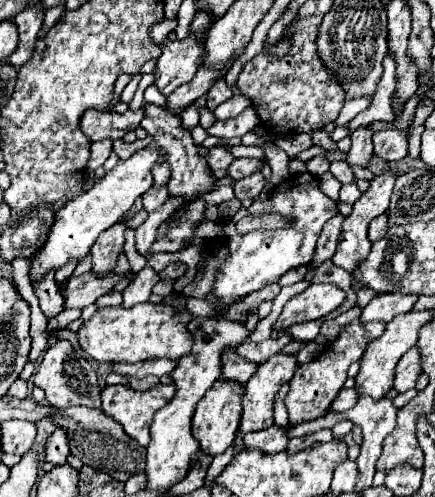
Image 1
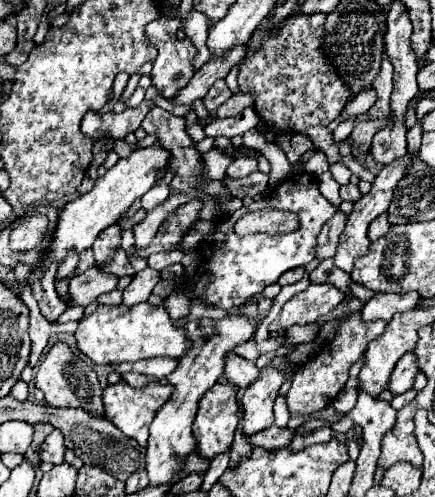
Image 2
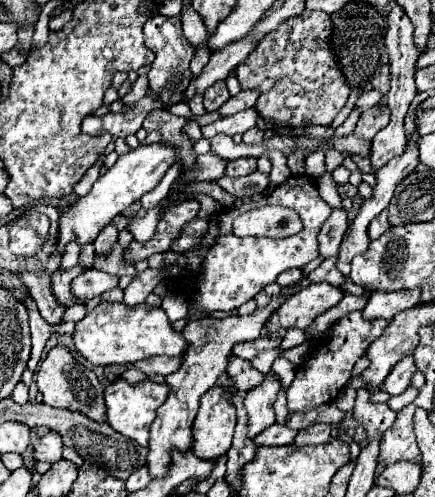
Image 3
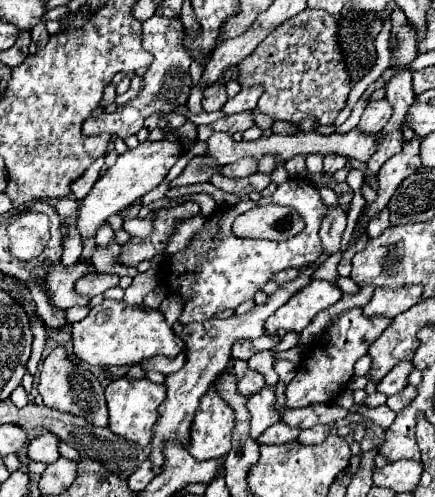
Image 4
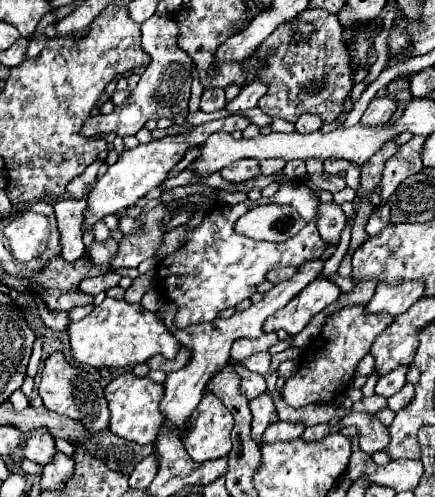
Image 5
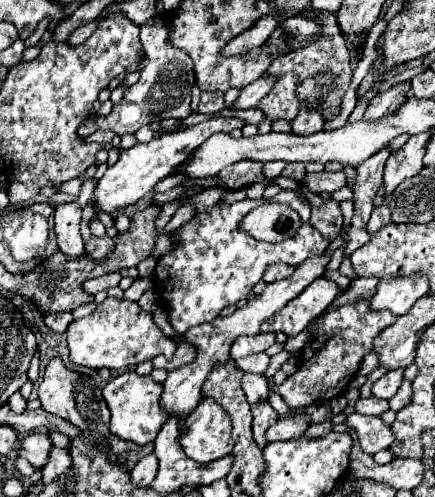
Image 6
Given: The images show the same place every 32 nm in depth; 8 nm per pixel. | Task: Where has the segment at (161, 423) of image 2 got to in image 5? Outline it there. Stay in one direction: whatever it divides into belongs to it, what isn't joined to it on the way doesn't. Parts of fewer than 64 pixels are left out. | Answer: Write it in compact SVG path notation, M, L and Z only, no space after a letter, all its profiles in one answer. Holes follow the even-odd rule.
M316 258L316 260L308 260L308 264L302 264L298 268L298 272L290 278L290 280L284 280L284 282L278 282L274 284L260 302L252 302L250 308L242 310L242 312L234 312L230 318L216 318L212 322L204 322L204 324L194 324L192 328L186 328L184 332L176 330L174 336L180 344L188 346L192 350L192 360L176 370L176 372L170 372L166 382L164 382L164 398L160 402L160 412L166 416L164 424L174 424L178 428L178 432L184 432L186 430L186 424L188 424L188 418L190 414L196 410L198 402L202 400L204 396L204 388L206 388L206 382L212 378L212 372L216 372L216 368L220 368L220 364L228 364L230 360L230 348L234 344L234 340L238 338L254 338L254 336L260 336L262 334L262 324L268 316L272 316L276 310L284 308L300 290L304 290L312 280L316 280L324 268L324 262L326 258Z

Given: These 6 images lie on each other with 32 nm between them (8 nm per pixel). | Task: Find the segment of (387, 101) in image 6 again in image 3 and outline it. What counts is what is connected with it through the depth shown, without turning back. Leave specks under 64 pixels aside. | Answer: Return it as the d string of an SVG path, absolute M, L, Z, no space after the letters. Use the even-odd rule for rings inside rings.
M372 106L362 112L358 124L356 124L356 134L364 136L364 140L372 140L372 136L382 130L390 120L390 108L388 106Z

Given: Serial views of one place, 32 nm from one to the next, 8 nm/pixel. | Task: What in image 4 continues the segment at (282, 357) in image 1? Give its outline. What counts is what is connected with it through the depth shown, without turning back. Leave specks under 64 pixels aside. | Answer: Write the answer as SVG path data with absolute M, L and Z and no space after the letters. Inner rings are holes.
M264 386L264 390L260 390L256 396L248 398L248 410L252 414L252 422L250 422L250 436L254 440L258 440L258 436L270 426L276 424L280 420L276 408L274 408L276 396L274 396L274 388Z

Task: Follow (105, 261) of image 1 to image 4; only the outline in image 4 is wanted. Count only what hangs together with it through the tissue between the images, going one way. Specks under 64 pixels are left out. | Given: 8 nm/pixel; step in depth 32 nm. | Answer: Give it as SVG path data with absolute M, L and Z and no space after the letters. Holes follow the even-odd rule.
M100 224L100 228L98 228L94 238L96 238L98 246L108 246L108 242L114 240L114 230L108 224Z

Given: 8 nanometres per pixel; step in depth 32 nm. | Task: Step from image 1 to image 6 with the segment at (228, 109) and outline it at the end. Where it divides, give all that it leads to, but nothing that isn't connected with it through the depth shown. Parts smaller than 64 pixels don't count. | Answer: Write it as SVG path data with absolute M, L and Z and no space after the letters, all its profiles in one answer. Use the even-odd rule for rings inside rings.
M262 76L258 78L256 82L248 84L242 92L240 92L240 98L236 102L236 108L256 108L258 102L268 94L268 90L272 90L272 86L276 84L276 76Z

